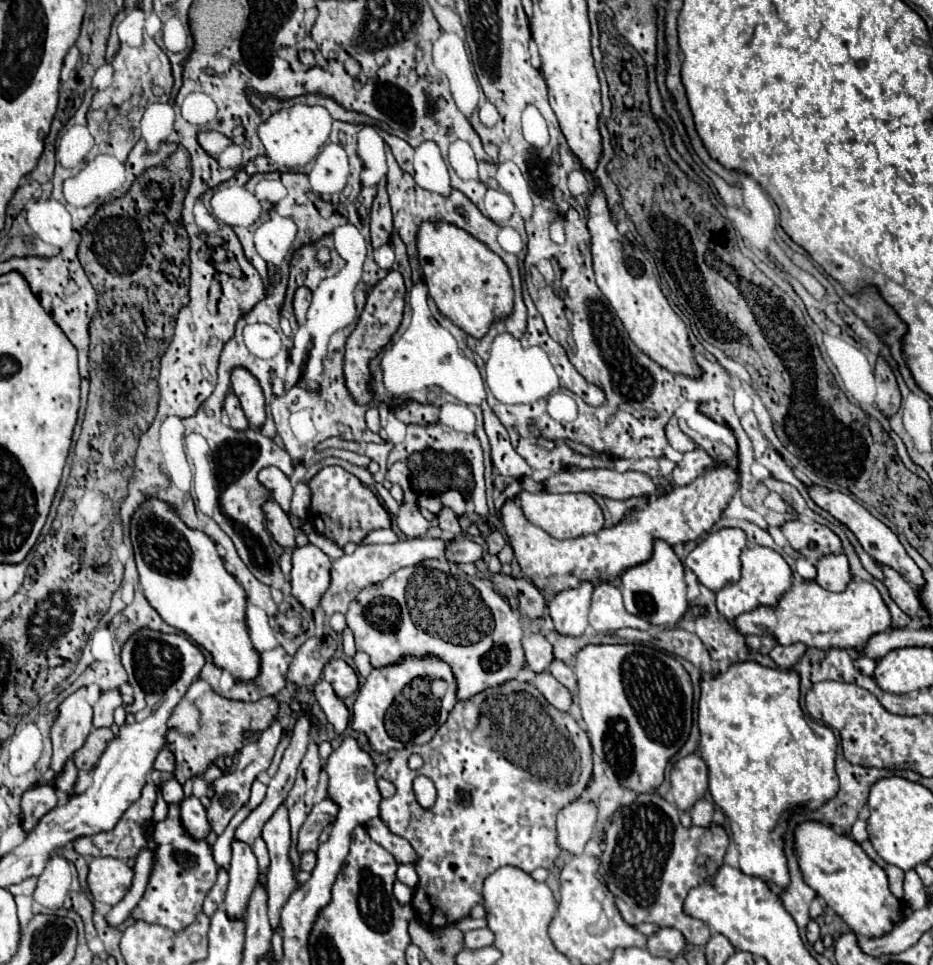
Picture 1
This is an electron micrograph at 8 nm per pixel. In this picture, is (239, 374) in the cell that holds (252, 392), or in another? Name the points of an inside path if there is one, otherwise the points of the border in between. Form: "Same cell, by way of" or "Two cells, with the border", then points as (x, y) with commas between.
Same cell, by way of (248, 382)

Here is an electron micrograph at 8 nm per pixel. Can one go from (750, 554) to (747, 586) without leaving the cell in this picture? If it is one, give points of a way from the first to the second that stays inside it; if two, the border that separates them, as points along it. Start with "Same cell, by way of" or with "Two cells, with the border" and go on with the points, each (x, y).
Same cell, by way of (748, 570)

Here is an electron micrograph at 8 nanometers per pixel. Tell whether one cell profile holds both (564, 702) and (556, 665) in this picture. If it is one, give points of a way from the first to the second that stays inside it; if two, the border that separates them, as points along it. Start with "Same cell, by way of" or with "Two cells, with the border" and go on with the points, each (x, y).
Two cells, with the border (548, 670), (573, 694)

